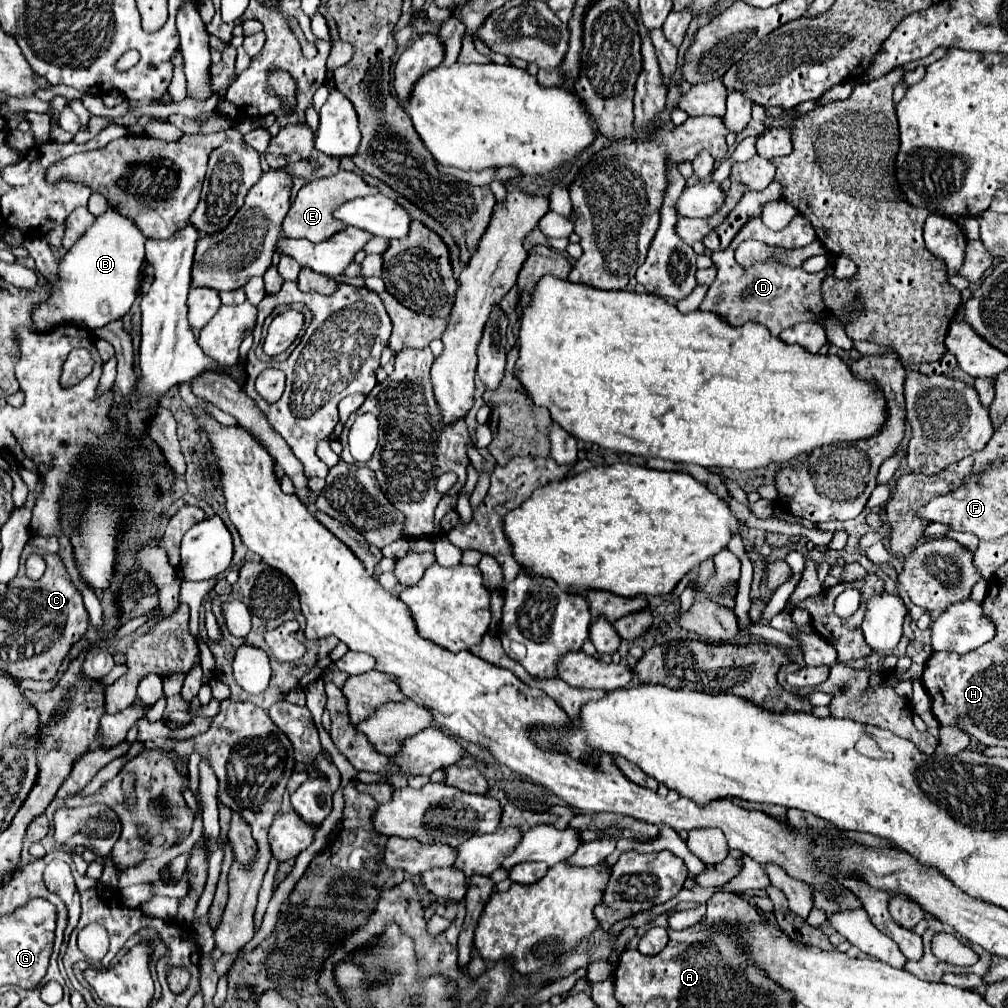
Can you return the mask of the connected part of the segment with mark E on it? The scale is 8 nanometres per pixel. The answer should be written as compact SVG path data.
M341 170L335 176L313 180L307 186L303 186L299 190L297 198L293 200L289 212L283 220L283 234L289 238L307 238L311 242L323 242L325 238L331 238L333 234L337 234L337 230L345 228L343 222L337 222L337 218L333 218L333 210L337 210L337 206L341 206L341 202L349 202L359 196L371 196L377 192L379 190L375 186L369 186L357 172Z

